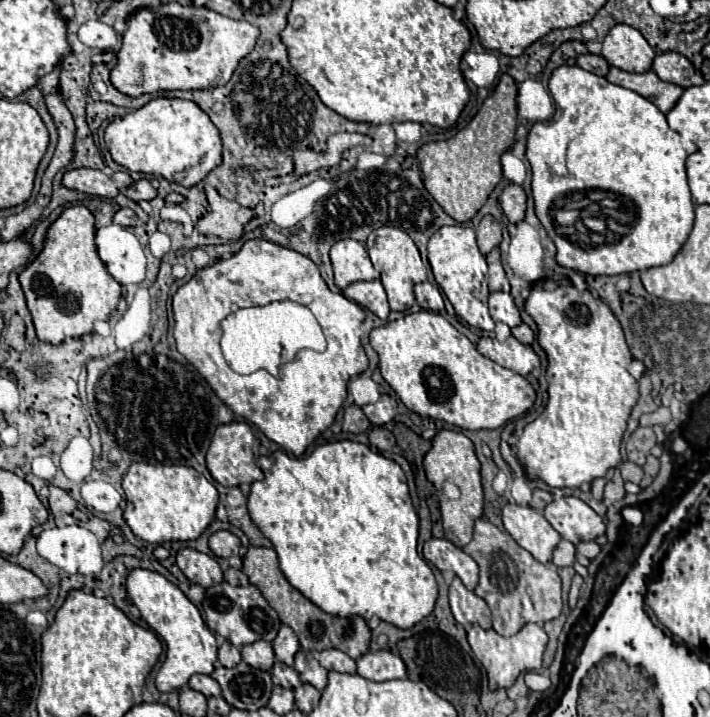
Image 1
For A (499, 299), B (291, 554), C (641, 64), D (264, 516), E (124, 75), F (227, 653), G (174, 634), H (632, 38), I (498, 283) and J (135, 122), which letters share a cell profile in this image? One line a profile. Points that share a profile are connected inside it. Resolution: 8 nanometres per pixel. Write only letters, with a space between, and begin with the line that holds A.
A
B D
C H
E
F
G
I
J

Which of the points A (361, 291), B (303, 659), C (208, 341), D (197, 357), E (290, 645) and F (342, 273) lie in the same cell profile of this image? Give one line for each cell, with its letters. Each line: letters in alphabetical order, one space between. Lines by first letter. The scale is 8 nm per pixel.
A
B
C D
E
F

